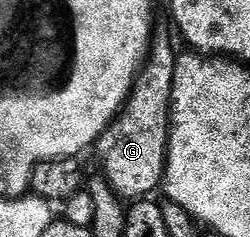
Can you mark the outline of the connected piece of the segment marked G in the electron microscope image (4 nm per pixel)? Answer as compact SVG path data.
M156 34L151 45L151 52L147 57L147 64L142 68L139 84L134 88L127 108L118 116L117 120L101 134L101 161L105 164L105 177L109 185L114 189L118 198L140 202L162 188L165 180L165 162L169 160L169 126L173 112L173 68L177 65L178 54L173 53L173 41L167 34Z

